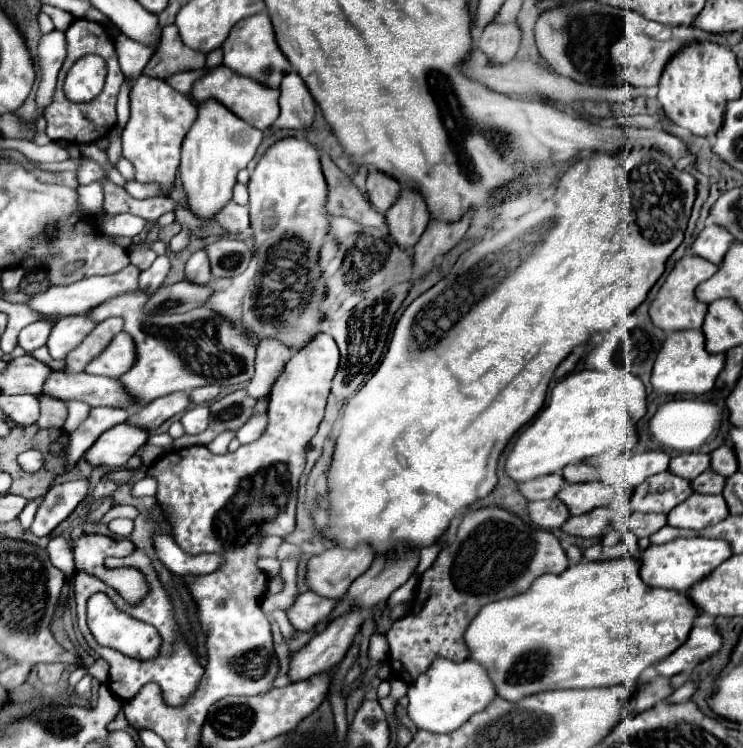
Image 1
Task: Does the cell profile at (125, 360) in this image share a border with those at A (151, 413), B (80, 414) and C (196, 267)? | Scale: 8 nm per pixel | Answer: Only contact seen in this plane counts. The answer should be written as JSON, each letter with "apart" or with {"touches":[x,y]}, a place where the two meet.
{"A":"apart","B":"apart","C":"apart"}

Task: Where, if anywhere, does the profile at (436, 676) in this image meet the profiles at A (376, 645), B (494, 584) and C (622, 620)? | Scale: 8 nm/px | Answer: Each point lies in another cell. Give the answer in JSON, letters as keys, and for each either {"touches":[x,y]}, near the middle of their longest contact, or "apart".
{"A":"apart","B":{"touches":[433,660]},"C":{"touches":[487,672]}}

